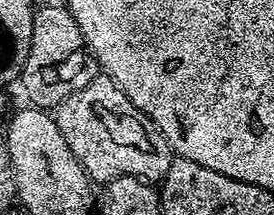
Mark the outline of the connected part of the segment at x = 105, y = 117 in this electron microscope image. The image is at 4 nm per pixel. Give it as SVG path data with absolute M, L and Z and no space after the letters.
M100 75L85 83L81 91L73 91L73 95L58 105L53 116L61 135L65 135L65 143L69 143L69 151L73 151L92 182L106 183L115 177L140 177L148 183L159 183L169 171L169 163L173 160L170 143L165 135L161 135L157 126L152 125L151 120L131 102L129 95L121 91L112 77Z

